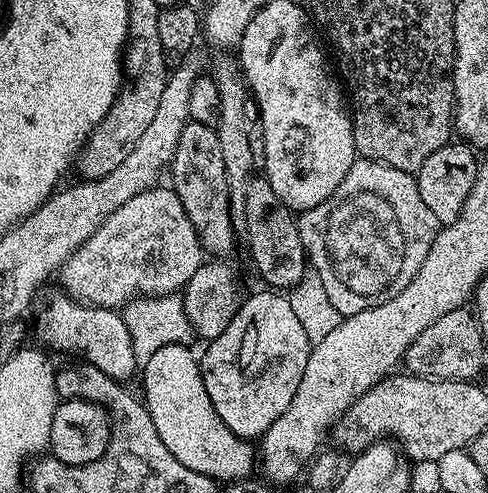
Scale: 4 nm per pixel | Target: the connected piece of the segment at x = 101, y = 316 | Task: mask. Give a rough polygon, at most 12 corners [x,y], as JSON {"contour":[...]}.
{"contour":[[65,293],[35,340],[126,381],[136,360],[121,314]]}

